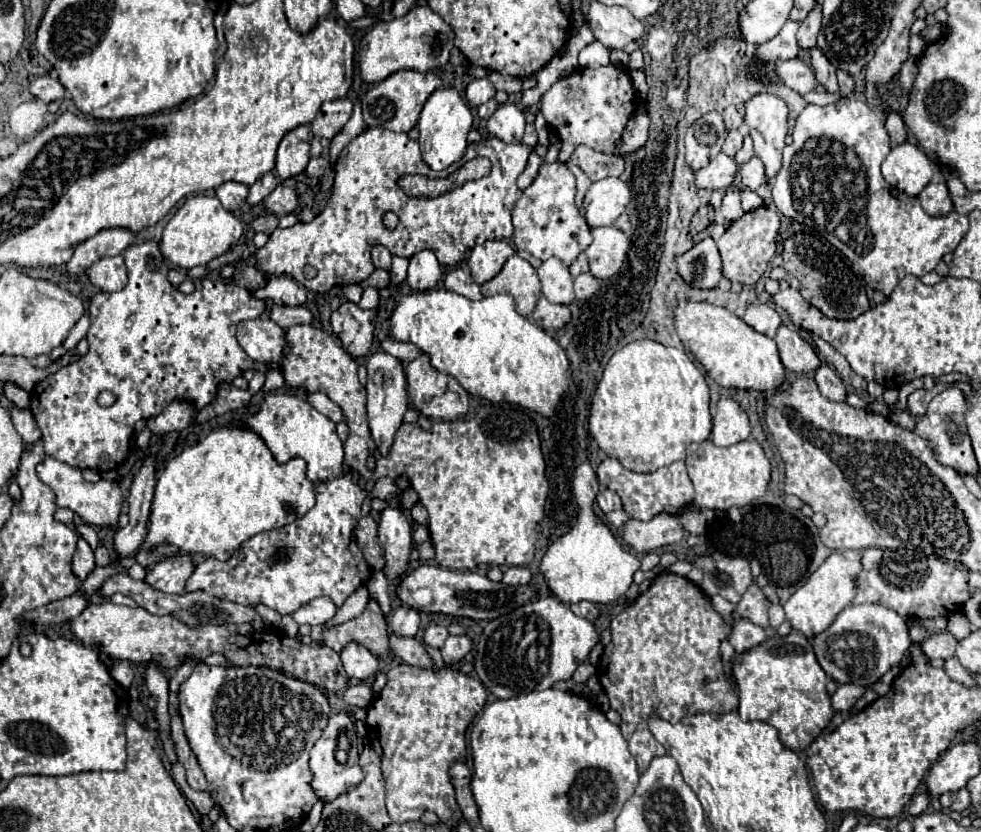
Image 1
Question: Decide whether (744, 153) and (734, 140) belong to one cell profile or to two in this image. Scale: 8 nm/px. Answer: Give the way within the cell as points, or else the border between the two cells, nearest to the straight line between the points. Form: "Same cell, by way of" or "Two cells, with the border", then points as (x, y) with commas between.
Two cells, with the border (734, 157), (737, 154), (737, 151), (739, 151), (739, 149), (741, 149), (741, 147), (743, 146), (745, 132)

